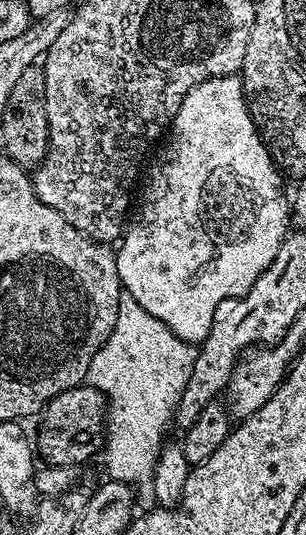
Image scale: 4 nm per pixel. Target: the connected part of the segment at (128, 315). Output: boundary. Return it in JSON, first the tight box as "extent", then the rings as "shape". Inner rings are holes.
{"extent":[86,292,197,483],"shape":[[[124,292],[118,304],[118,320],[114,324],[114,332],[98,348],[94,360],[90,360],[90,368],[86,379],[87,385],[104,394],[106,403],[106,437],[102,459],[108,469],[107,477],[113,482],[147,483],[152,477],[156,458],[165,445],[164,429],[173,419],[177,403],[186,388],[186,380],[190,380],[190,372],[194,368],[197,347],[190,342],[183,342],[162,320],[150,316],[134,296]]]}

